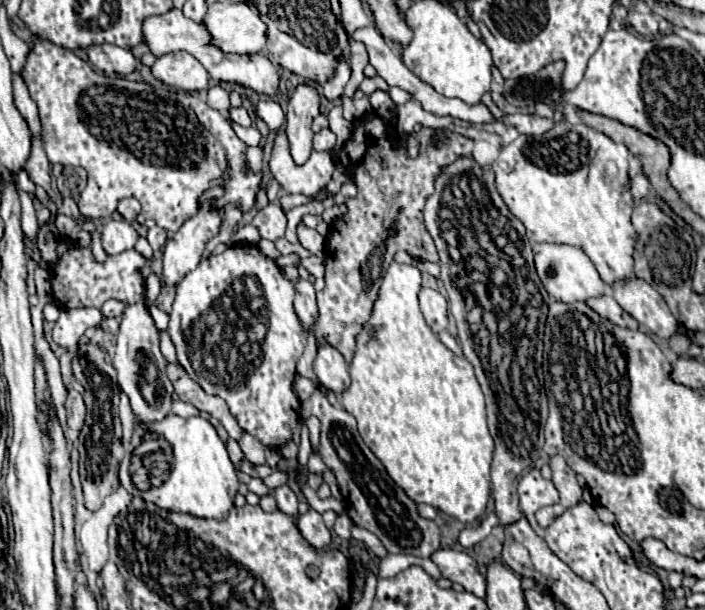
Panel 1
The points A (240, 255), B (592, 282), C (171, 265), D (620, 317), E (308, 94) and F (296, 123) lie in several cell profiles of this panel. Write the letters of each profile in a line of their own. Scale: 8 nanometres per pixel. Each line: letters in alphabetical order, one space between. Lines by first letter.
A
B
C
D
E F

